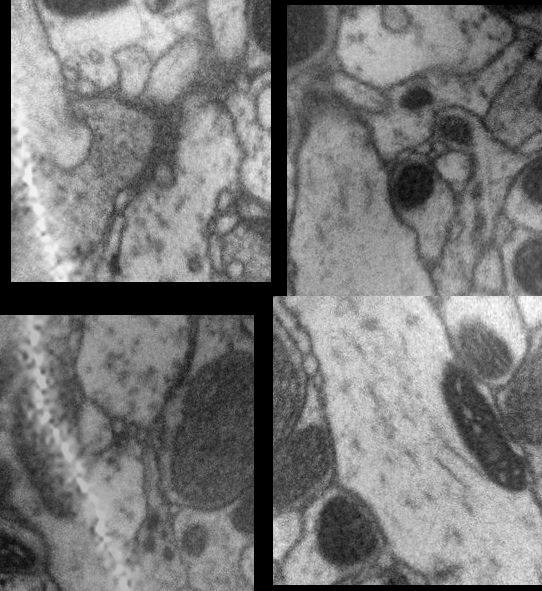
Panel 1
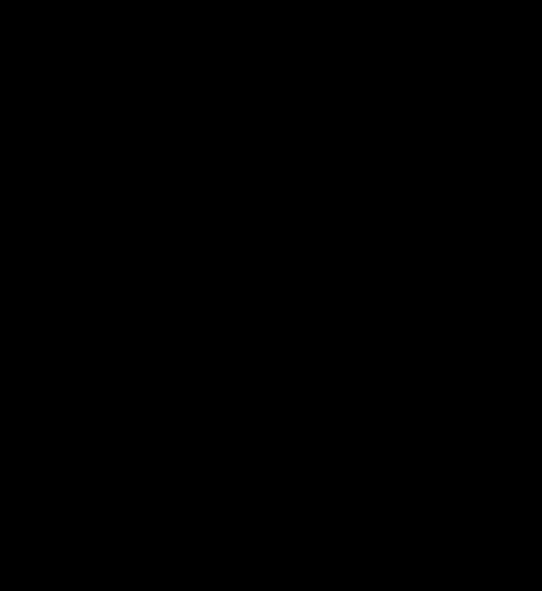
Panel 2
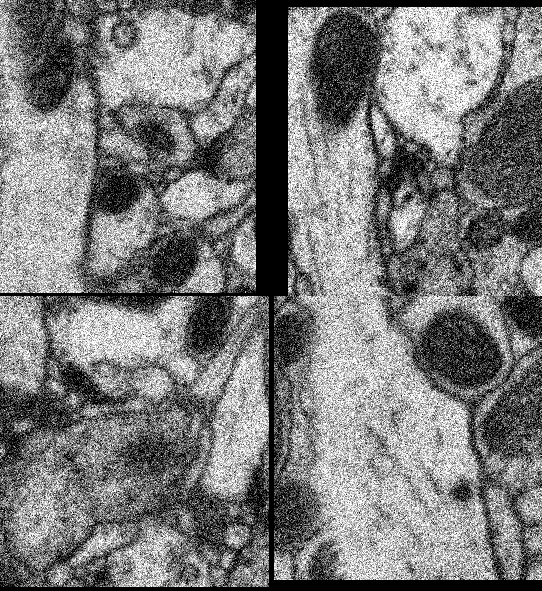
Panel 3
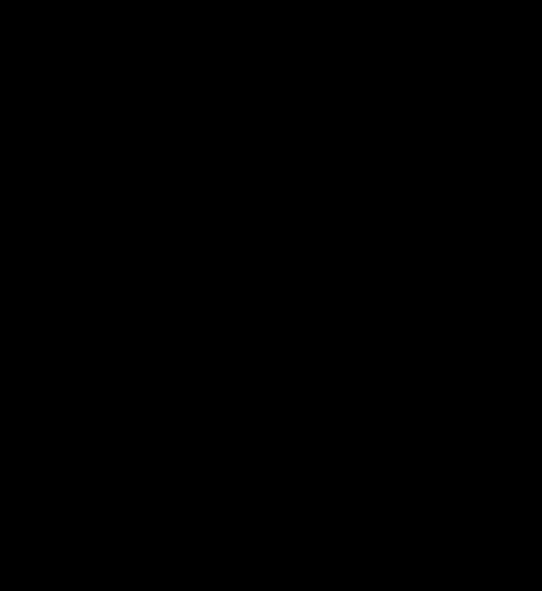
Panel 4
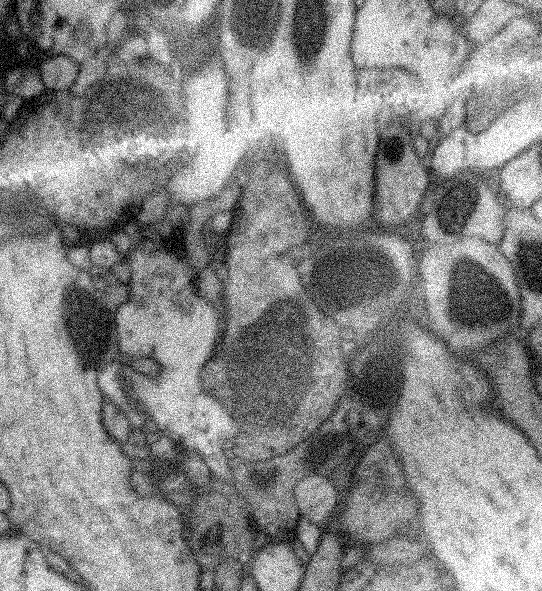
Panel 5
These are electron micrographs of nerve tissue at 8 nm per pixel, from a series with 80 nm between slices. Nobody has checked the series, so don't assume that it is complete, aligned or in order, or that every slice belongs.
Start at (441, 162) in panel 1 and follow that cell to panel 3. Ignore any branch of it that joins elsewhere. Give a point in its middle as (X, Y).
(197, 195)

